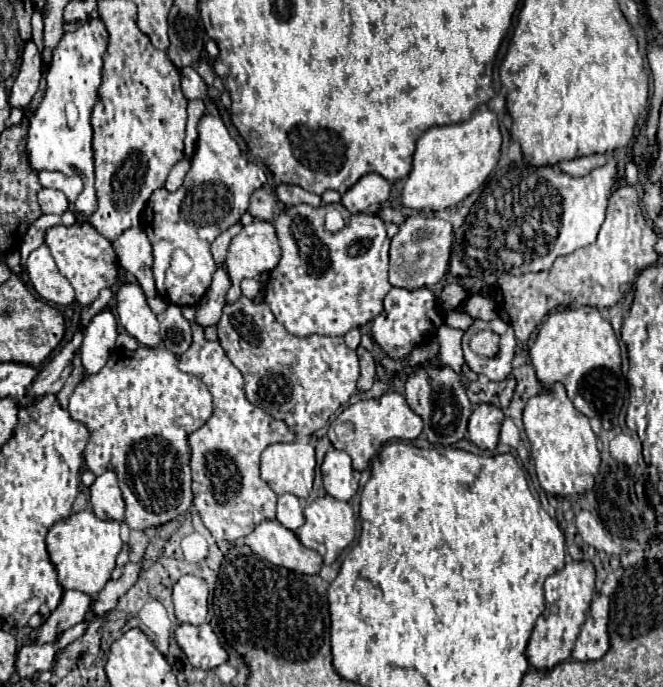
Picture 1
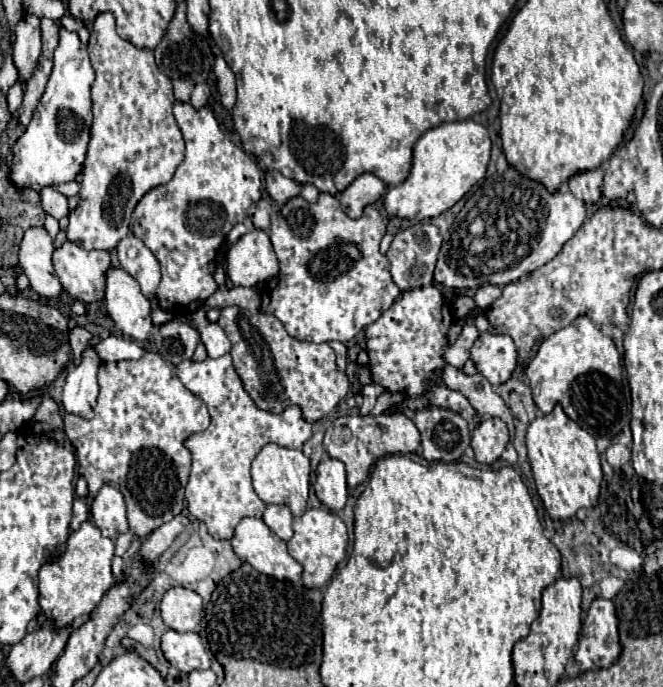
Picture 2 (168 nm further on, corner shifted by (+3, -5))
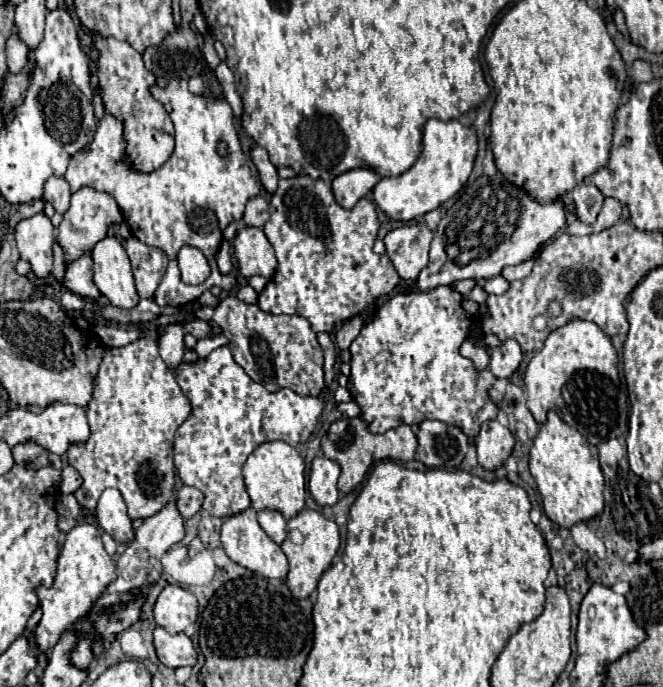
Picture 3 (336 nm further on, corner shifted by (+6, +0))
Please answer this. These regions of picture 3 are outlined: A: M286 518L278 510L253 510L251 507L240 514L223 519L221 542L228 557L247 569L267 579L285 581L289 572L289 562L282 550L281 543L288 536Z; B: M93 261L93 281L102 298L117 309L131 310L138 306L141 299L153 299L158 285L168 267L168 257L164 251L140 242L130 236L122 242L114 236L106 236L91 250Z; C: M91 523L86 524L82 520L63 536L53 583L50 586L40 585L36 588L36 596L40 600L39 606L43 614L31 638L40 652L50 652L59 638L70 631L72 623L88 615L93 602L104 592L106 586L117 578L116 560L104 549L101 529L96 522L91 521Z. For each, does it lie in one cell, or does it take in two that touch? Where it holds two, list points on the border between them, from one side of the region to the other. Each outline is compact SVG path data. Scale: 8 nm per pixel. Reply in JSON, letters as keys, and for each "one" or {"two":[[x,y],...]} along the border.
{"A":{"two":[[257,511],[256,519],[259,525],[280,544]]},"B":{"two":[[122,242],[132,270],[134,286],[140,299]]},"C":"one"}

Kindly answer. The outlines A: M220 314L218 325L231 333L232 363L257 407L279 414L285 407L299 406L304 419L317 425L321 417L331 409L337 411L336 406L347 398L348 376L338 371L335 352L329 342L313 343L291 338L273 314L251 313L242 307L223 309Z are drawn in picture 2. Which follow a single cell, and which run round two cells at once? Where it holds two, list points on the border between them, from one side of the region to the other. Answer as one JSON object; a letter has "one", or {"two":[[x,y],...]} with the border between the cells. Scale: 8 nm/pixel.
{"A":"one"}

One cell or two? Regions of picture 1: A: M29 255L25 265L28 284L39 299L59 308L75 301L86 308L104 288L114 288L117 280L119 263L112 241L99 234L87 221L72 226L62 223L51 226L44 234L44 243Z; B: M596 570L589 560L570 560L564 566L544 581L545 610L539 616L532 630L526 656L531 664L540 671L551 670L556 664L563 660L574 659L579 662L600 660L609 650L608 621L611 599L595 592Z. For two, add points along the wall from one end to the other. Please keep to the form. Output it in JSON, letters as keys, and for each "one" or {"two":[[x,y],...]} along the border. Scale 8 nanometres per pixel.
{"A":{"two":[[43,244],[49,250],[59,272],[74,290],[75,300]]},"B":{"two":[[596,594],[590,600],[571,650],[571,658]]}}

